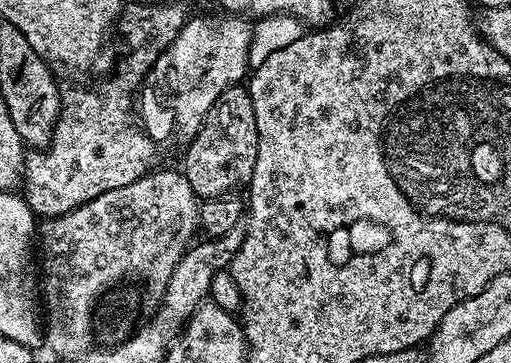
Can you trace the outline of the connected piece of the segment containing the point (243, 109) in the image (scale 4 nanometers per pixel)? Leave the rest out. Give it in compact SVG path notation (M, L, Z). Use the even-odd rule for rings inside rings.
M235 86L224 90L220 98L208 110L200 130L194 139L185 145L186 161L180 165L181 171L188 178L194 193L200 198L208 196L229 196L237 193L237 188L245 189L249 185L252 174L256 170L256 154L258 153L258 131L256 130L256 114L252 110L252 98L245 87Z

